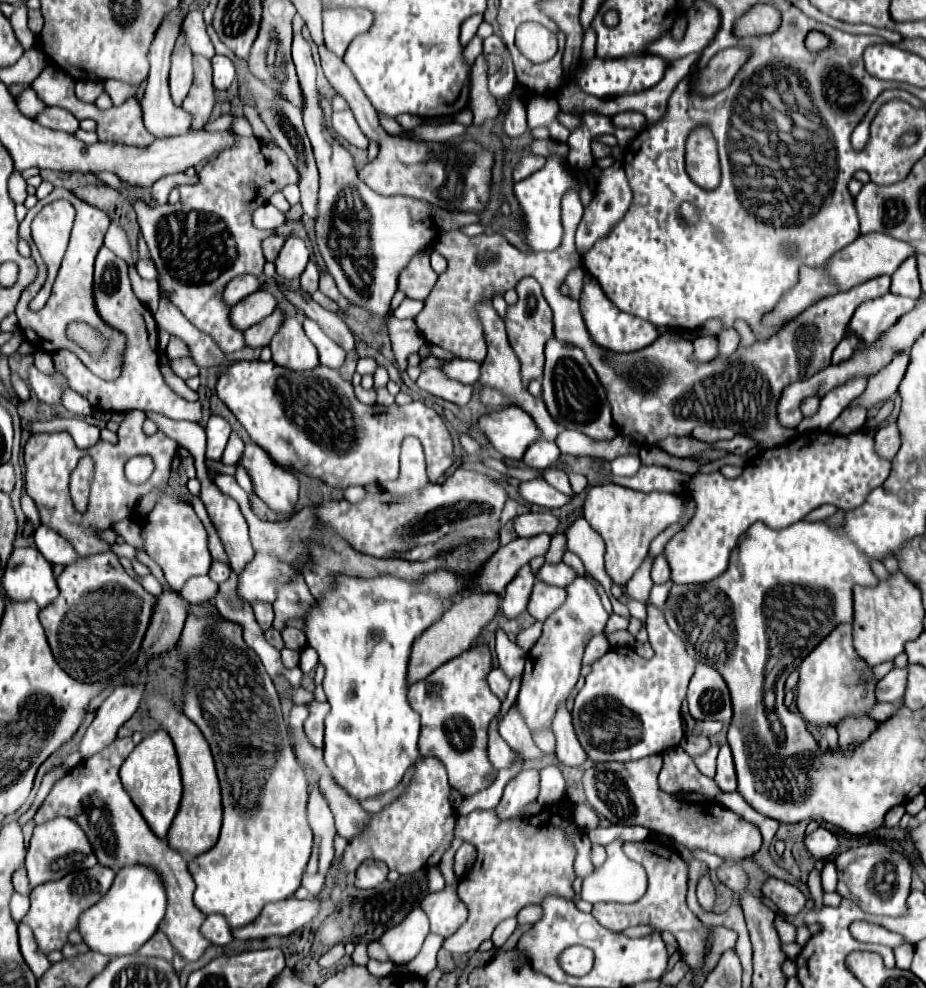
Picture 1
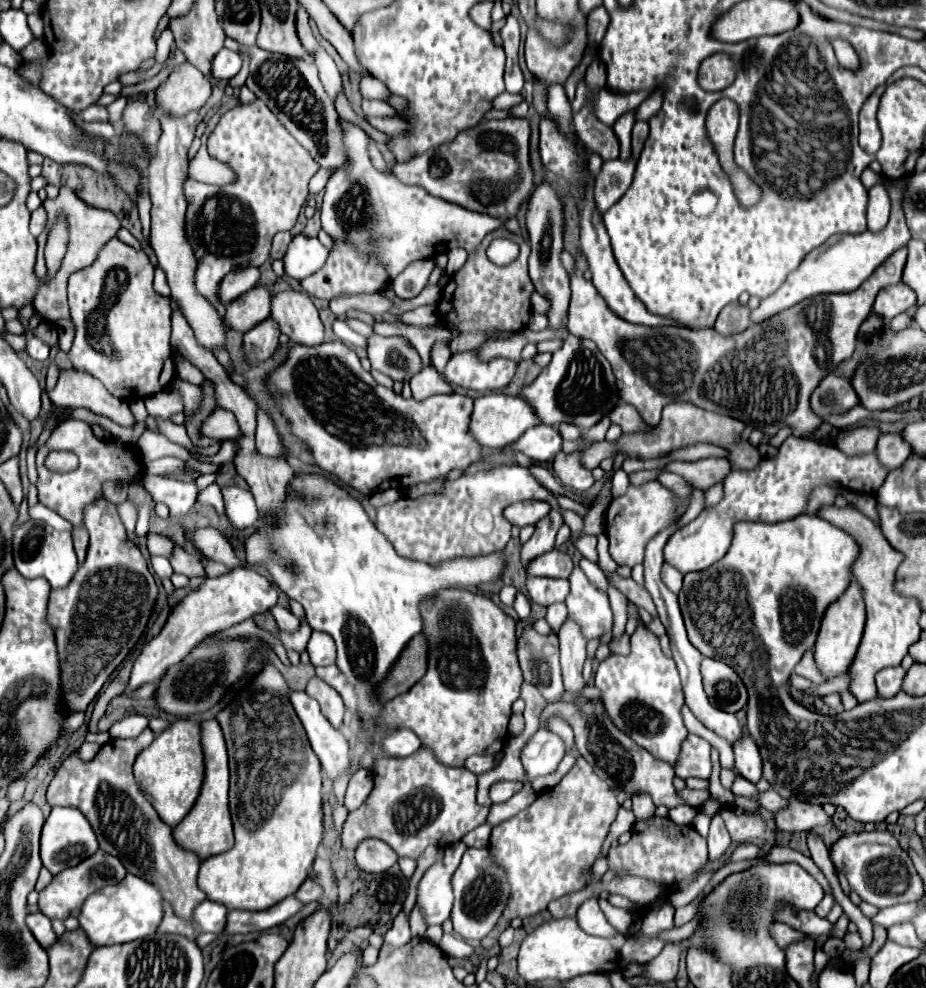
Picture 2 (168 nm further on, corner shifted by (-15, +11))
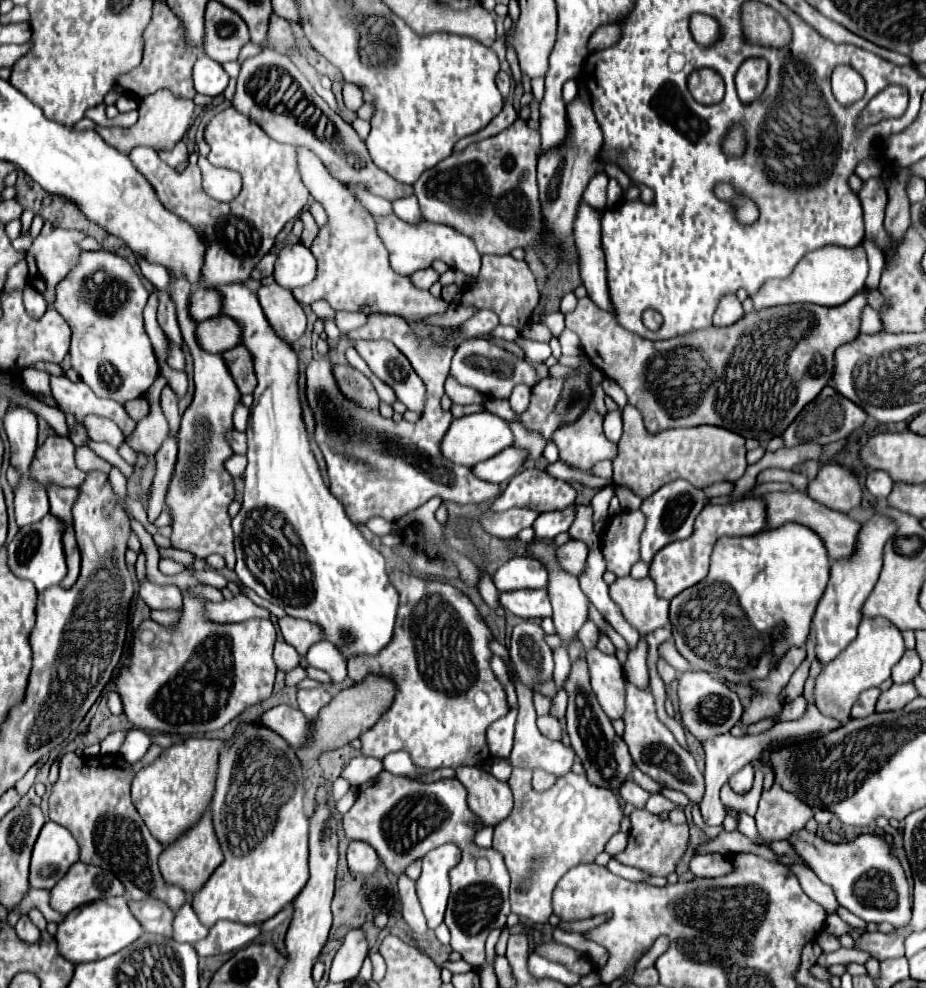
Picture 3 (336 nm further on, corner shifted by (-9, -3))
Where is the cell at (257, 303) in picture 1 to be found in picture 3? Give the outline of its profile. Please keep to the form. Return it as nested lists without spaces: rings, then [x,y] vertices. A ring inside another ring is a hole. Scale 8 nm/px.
[[[216,315],[214,319],[206,319],[198,323],[198,343],[202,343],[204,351],[224,353],[240,343],[242,329],[240,325],[226,315]]]

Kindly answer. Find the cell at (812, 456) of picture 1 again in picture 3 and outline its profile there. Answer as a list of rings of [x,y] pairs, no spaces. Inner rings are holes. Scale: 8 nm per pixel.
[[[742,499],[736,503],[726,503],[726,505],[712,505],[708,503],[696,523],[694,523],[694,533],[688,539],[668,543],[654,555],[650,563],[650,579],[656,585],[658,597],[662,599],[674,599],[682,589],[688,589],[696,583],[700,583],[708,575],[708,563],[710,563],[710,553],[714,549],[714,543],[728,535],[728,537],[742,537],[742,535],[754,535],[758,531],[766,529],[766,507],[762,499]]]

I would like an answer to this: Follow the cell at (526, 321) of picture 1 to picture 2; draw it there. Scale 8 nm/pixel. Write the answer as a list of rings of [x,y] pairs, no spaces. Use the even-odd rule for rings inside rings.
[[[542,183],[530,195],[528,209],[526,209],[526,229],[528,229],[528,235],[530,235],[530,247],[532,247],[528,269],[530,269],[530,279],[536,287],[536,291],[550,301],[550,309],[546,313],[550,329],[558,329],[564,323],[564,319],[566,319],[564,313],[568,311],[568,301],[570,301],[568,273],[558,259],[558,253],[562,249],[562,225],[564,225],[562,201],[552,187]]]

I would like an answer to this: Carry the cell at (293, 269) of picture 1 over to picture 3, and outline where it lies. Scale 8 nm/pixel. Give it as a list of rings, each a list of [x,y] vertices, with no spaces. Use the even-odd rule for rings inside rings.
[[[302,243],[284,245],[278,251],[274,279],[280,287],[294,289],[310,283],[316,275],[316,259],[308,247]]]

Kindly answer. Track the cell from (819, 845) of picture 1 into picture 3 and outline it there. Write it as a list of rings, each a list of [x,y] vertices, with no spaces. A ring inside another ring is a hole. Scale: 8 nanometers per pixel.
[[[774,783],[770,789],[762,791],[756,825],[762,839],[788,839],[792,833],[800,831],[812,815],[812,809],[806,807],[798,795],[790,795]]]

